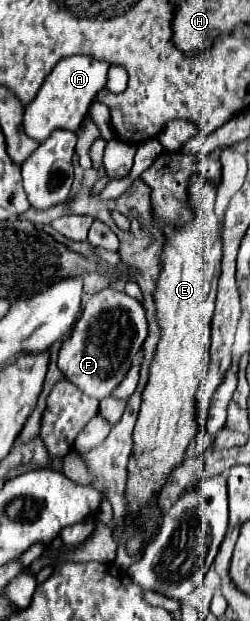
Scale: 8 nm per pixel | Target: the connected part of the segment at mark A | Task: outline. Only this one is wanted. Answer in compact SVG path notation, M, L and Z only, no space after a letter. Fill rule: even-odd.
M70 55L60 59L50 75L44 79L34 101L28 103L24 109L24 133L36 143L44 143L54 129L68 129L76 133L96 93L106 87L108 67L108 63L96 61L88 55Z

